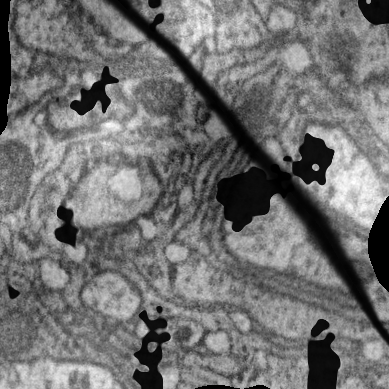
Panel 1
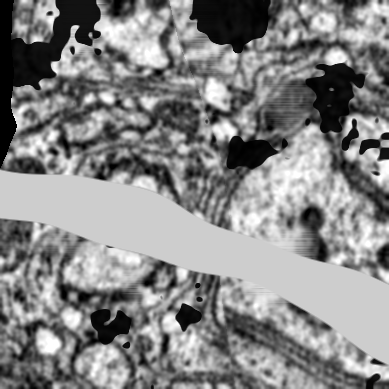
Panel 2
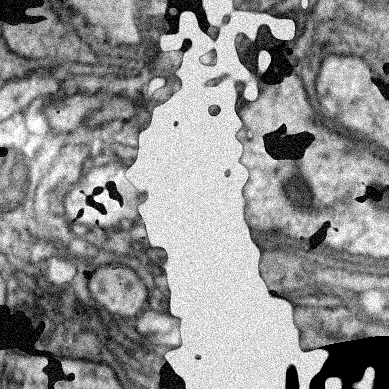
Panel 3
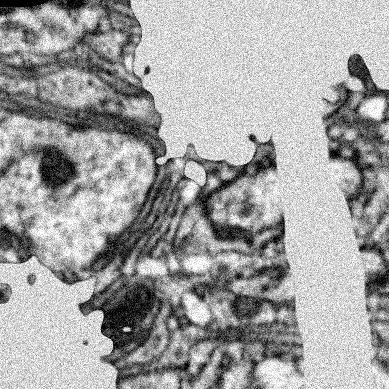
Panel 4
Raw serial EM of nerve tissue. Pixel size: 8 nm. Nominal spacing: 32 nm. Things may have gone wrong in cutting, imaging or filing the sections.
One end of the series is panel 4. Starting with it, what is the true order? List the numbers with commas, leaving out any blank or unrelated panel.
4, 3, 2, 1

